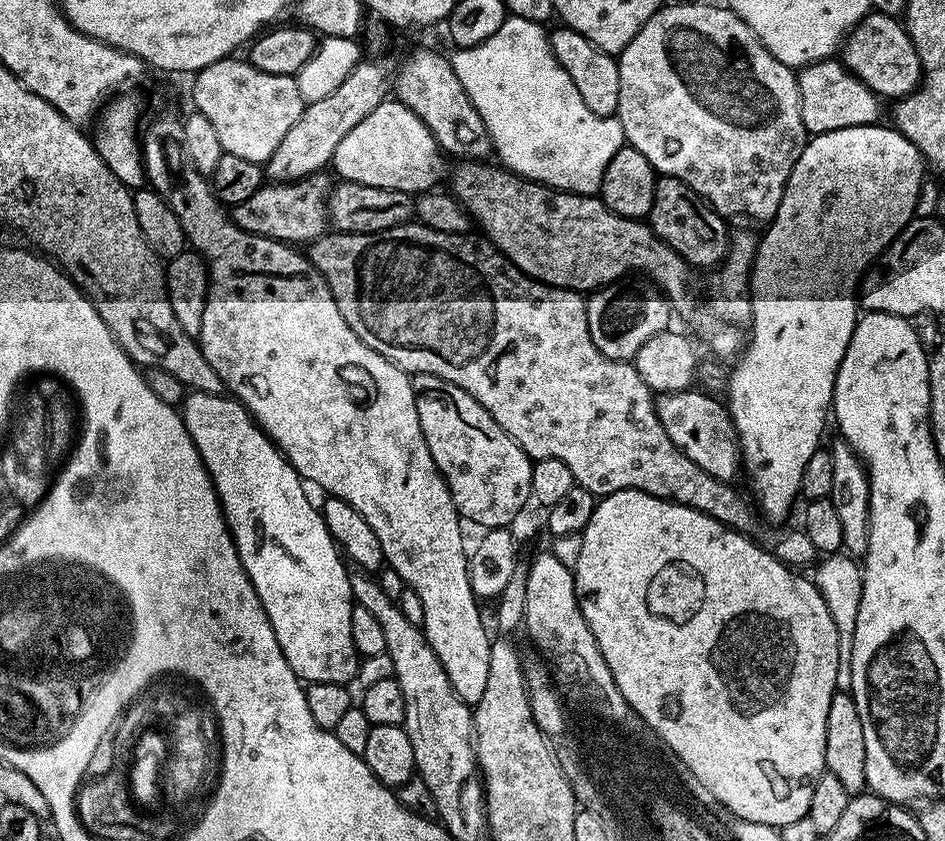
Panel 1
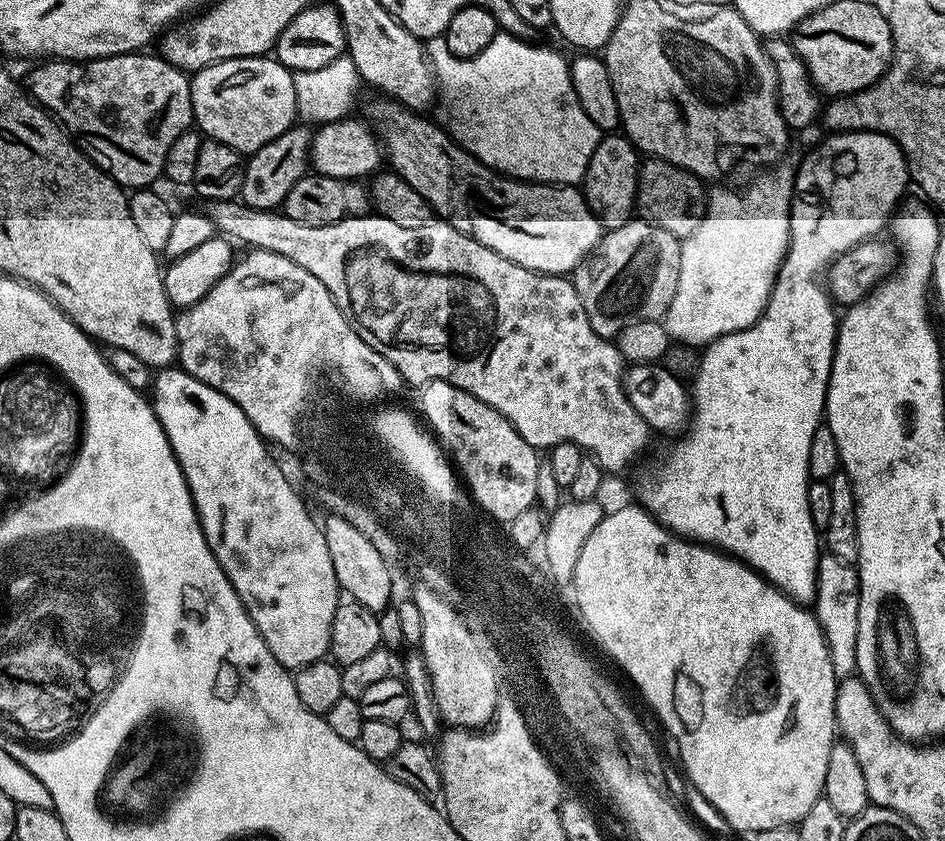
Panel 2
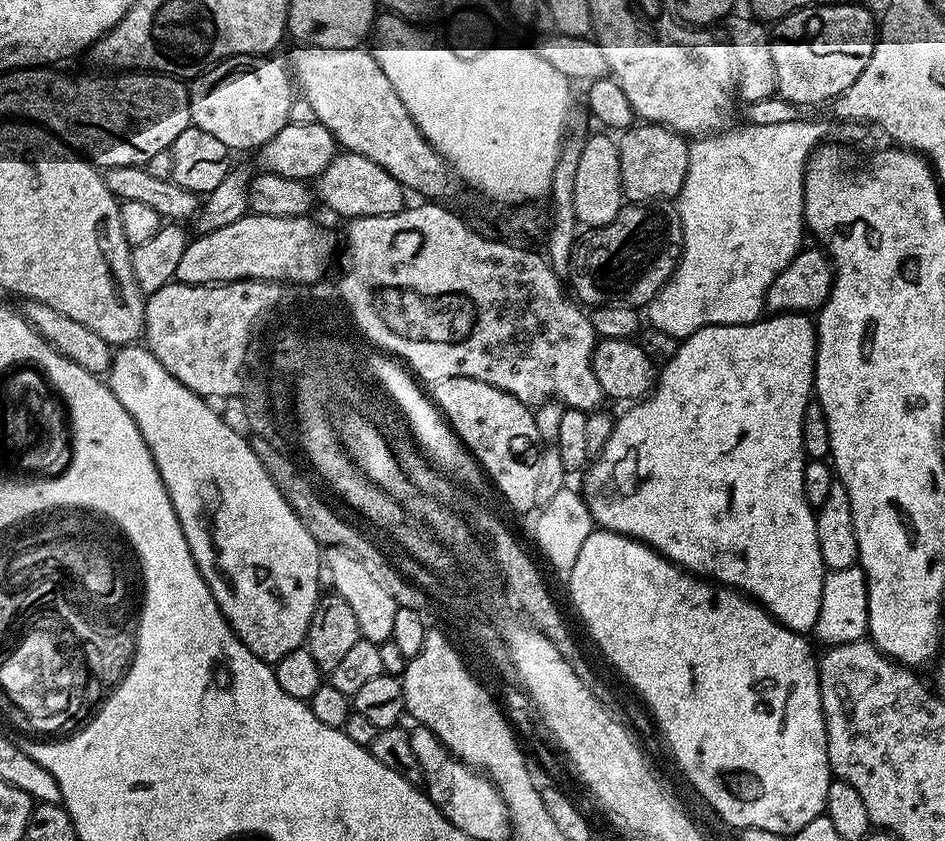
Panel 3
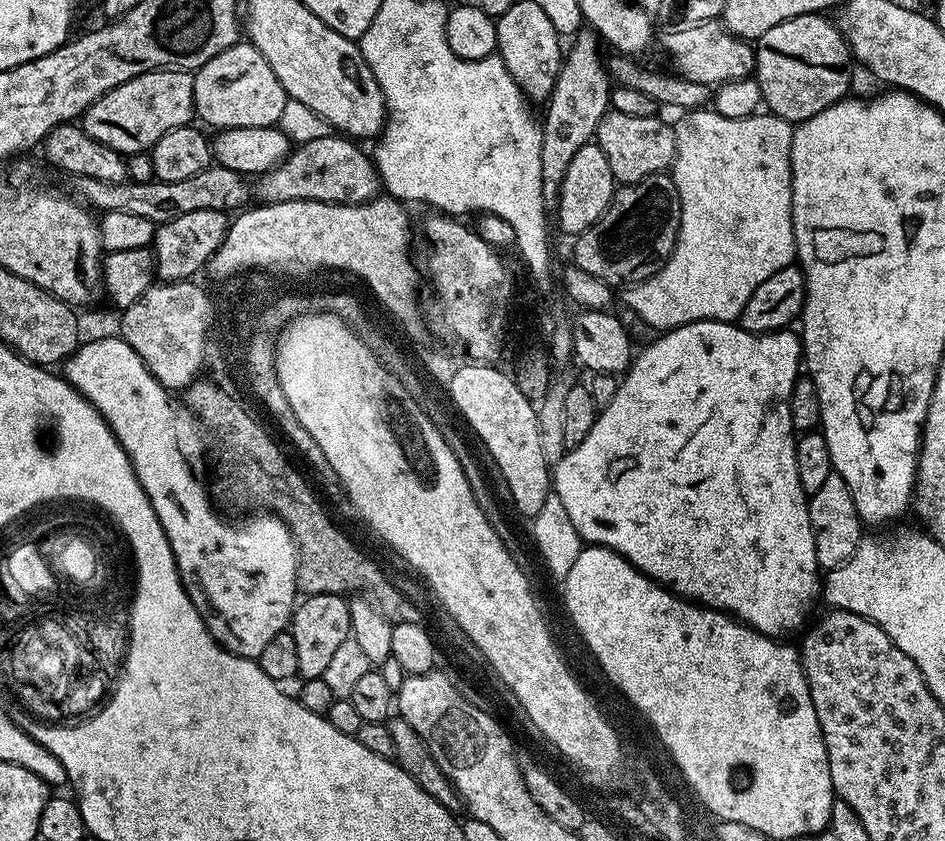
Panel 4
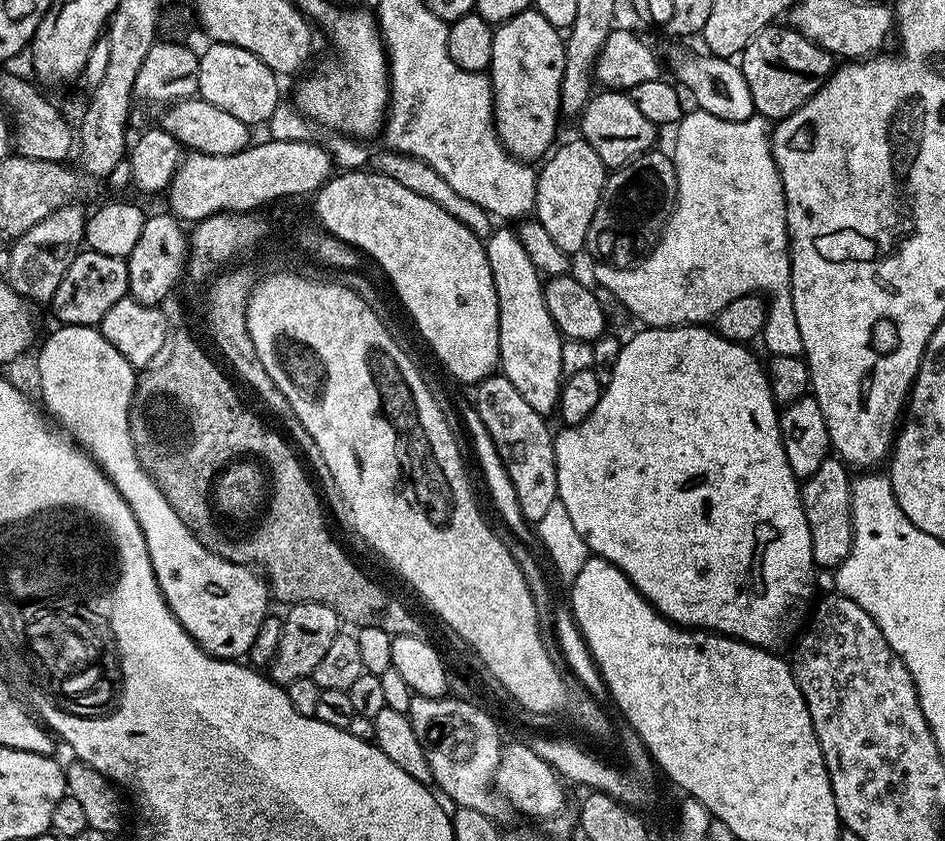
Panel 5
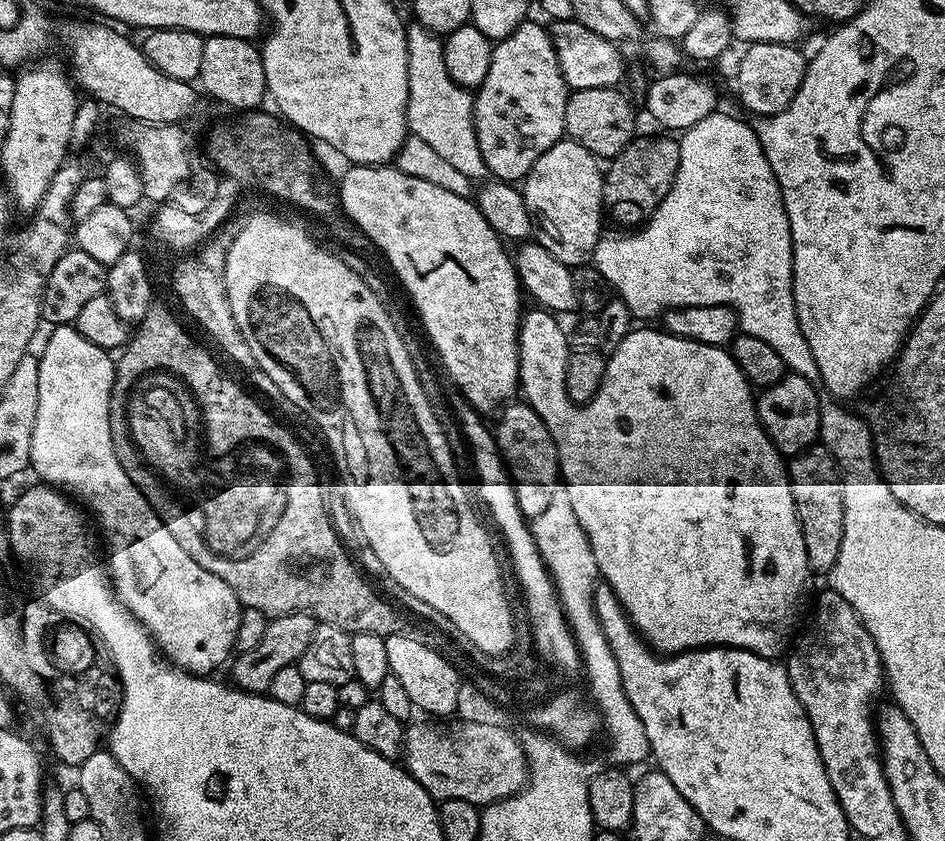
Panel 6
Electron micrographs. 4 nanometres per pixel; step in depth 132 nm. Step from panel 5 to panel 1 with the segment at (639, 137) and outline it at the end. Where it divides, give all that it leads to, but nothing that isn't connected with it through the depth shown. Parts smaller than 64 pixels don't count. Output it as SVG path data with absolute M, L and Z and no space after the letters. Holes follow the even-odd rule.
M660 176L654 190L654 202L650 206L646 223L652 233L666 246L670 246L693 269L712 268L723 261L730 247L730 231L725 217L719 216L703 198L686 182L673 176Z

